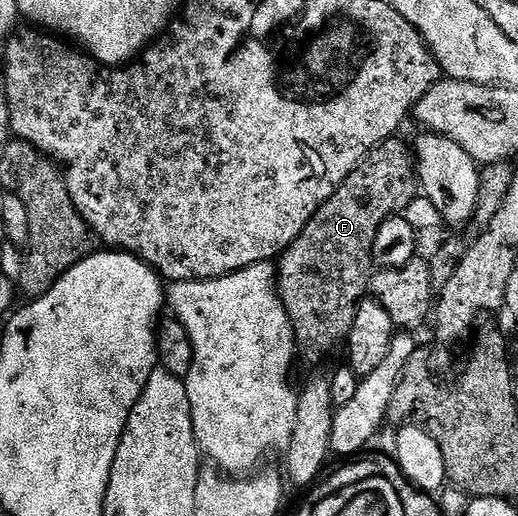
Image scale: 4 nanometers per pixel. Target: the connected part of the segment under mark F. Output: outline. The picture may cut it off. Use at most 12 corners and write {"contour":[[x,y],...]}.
{"contour":[[380,143],[279,256],[296,345],[348,342],[378,229],[418,197],[413,152]]}

